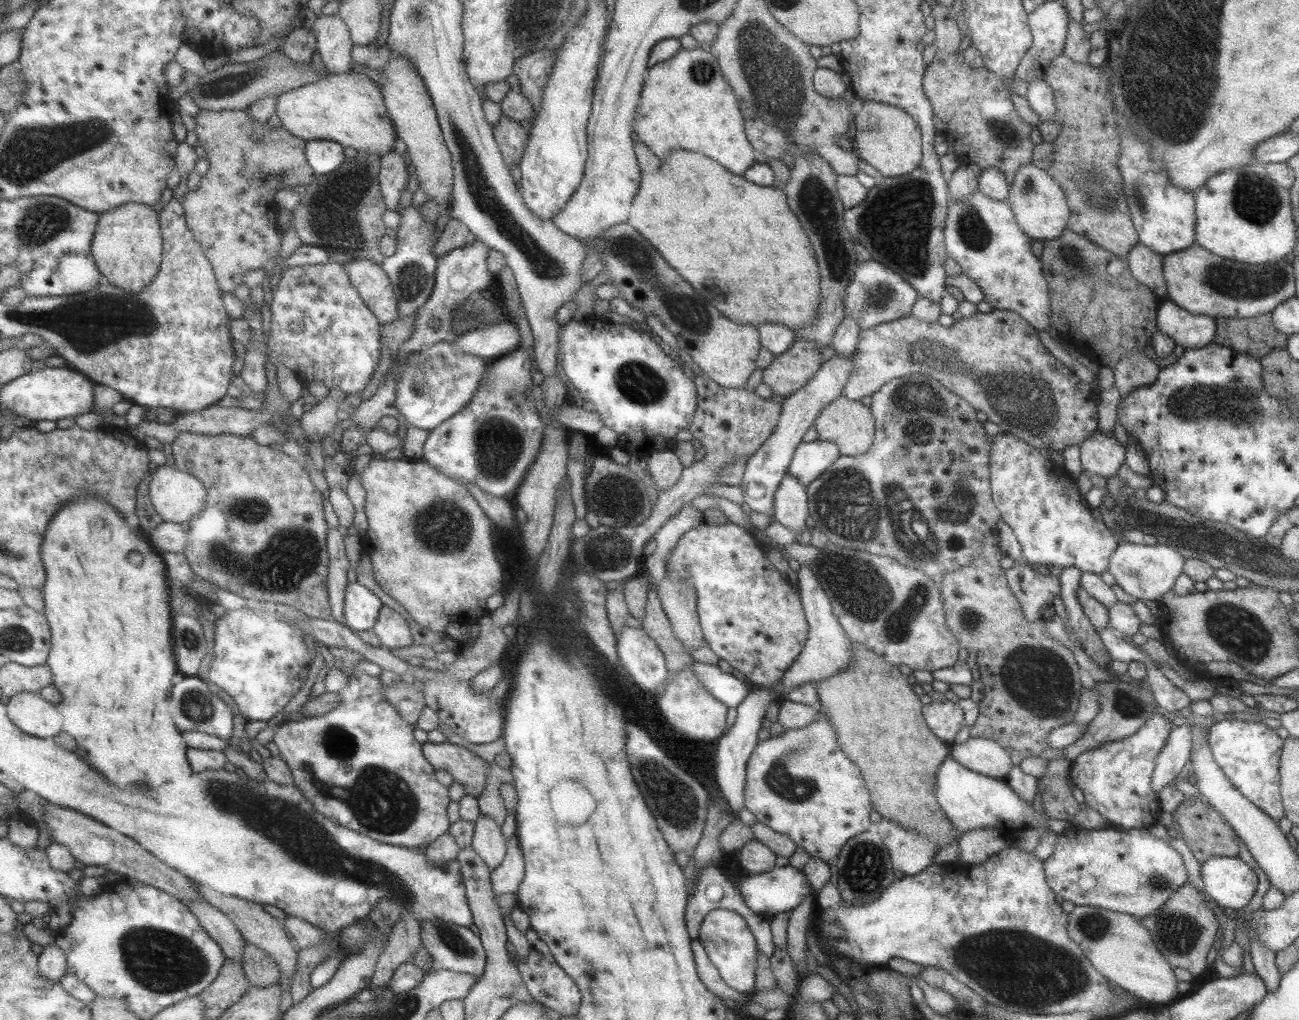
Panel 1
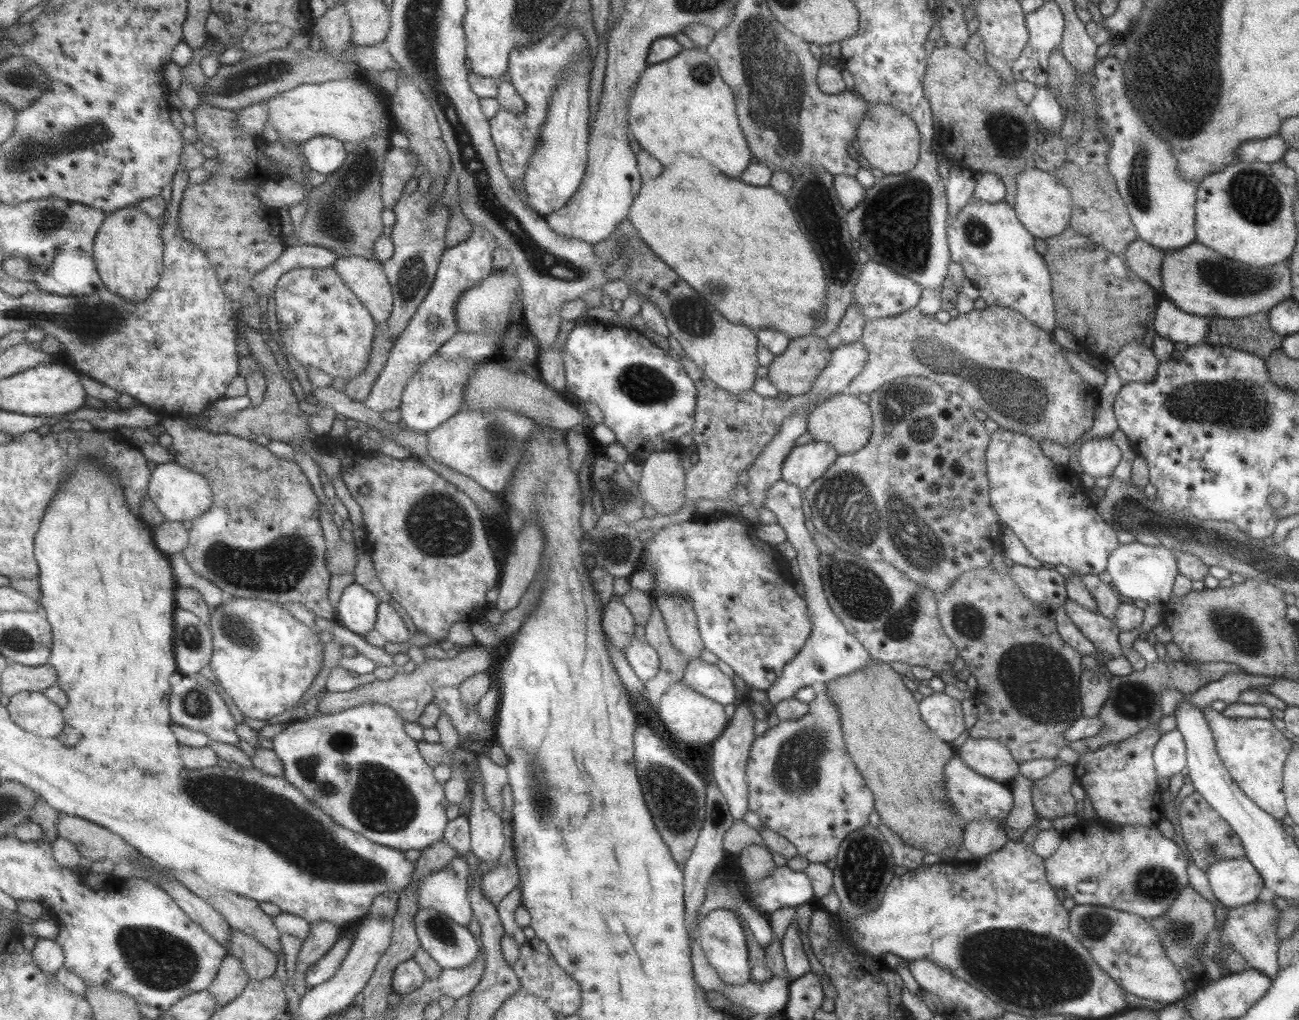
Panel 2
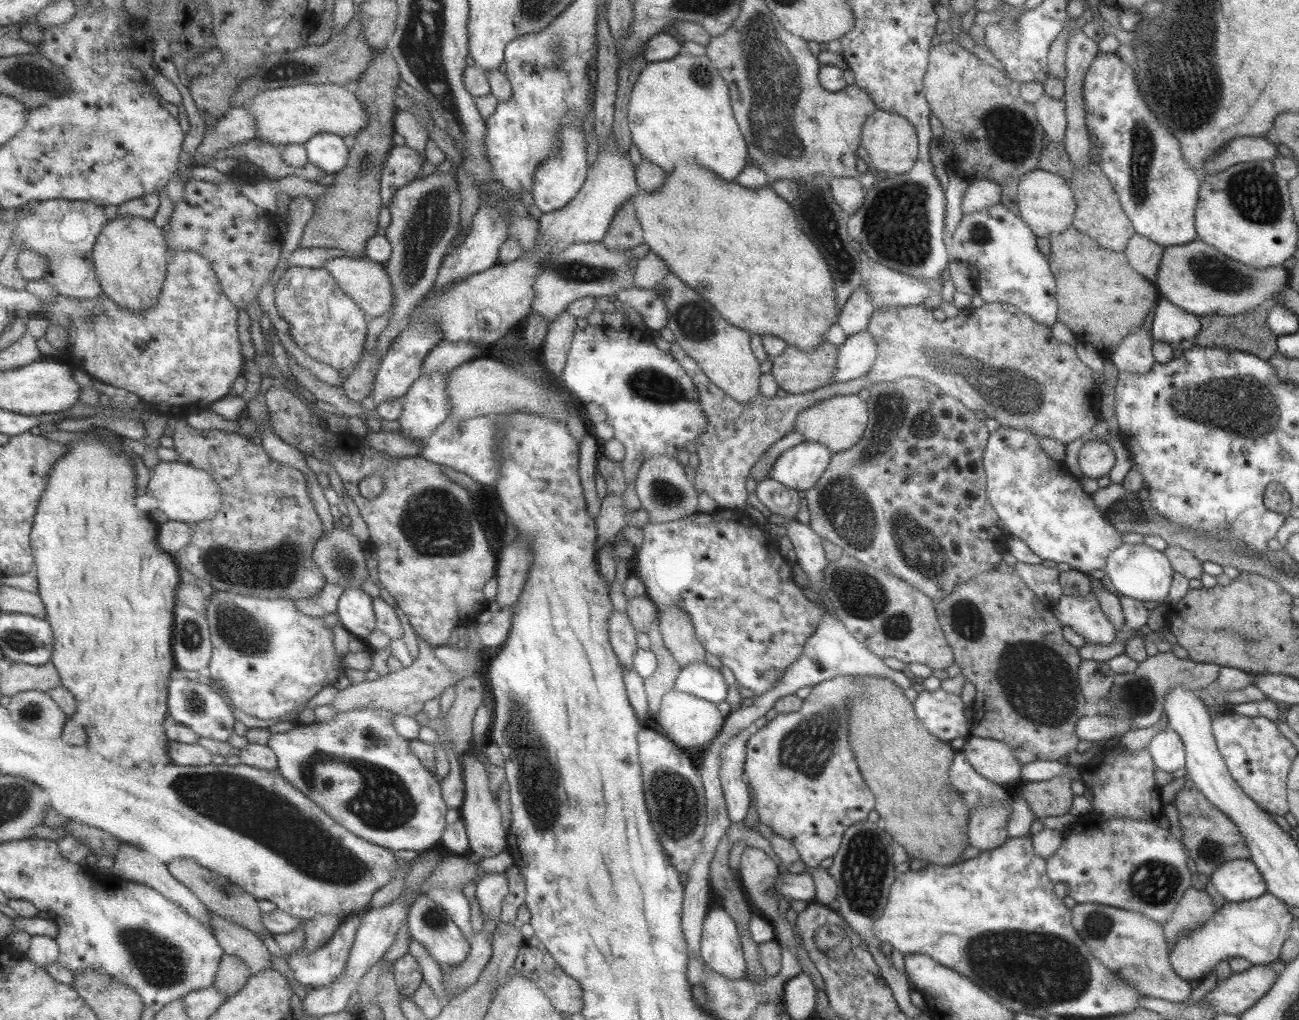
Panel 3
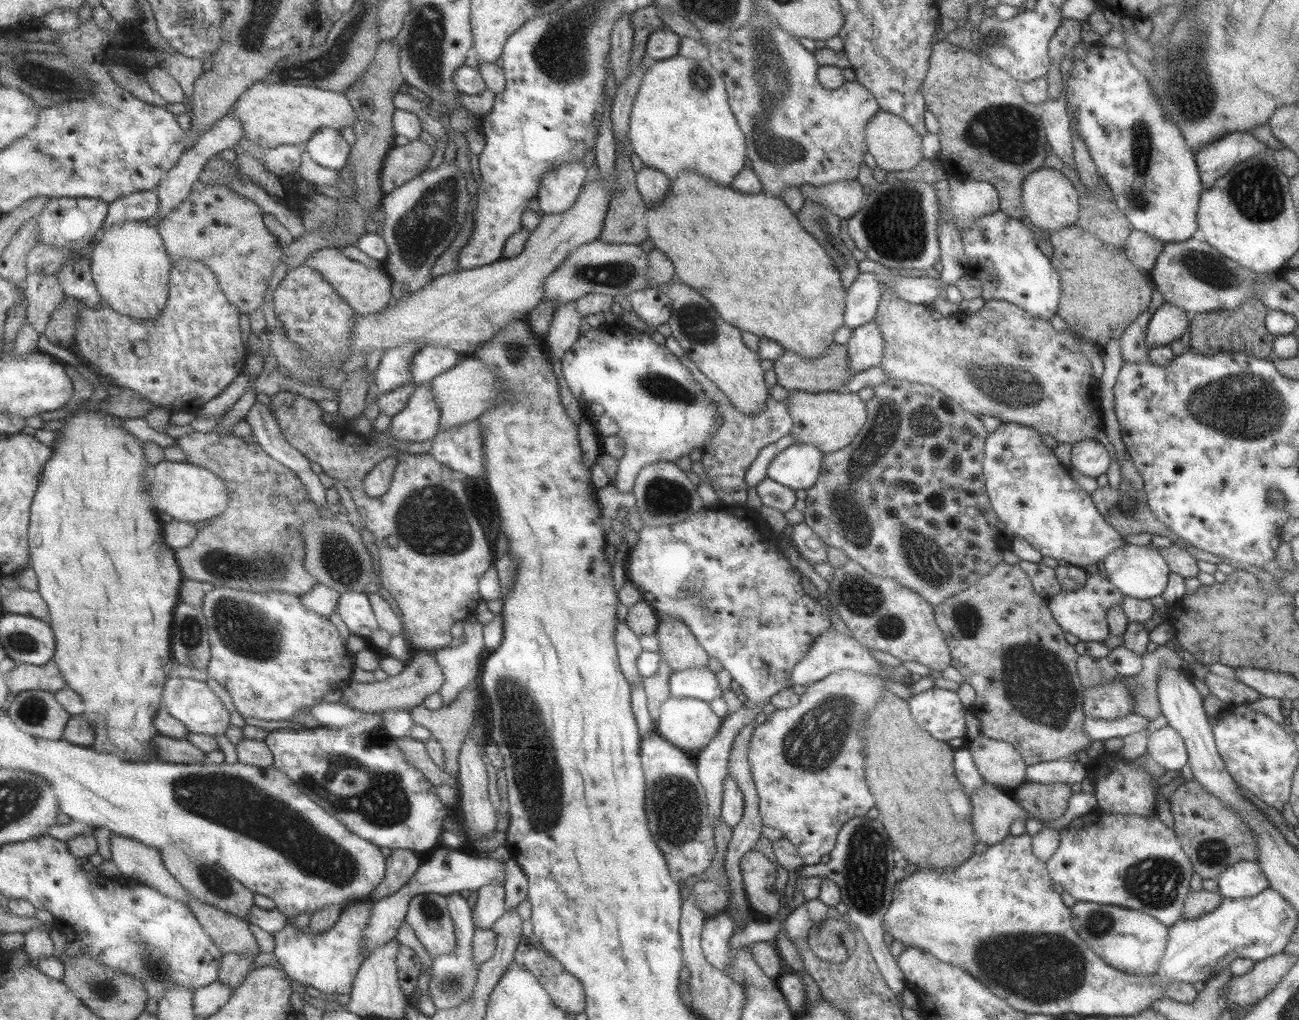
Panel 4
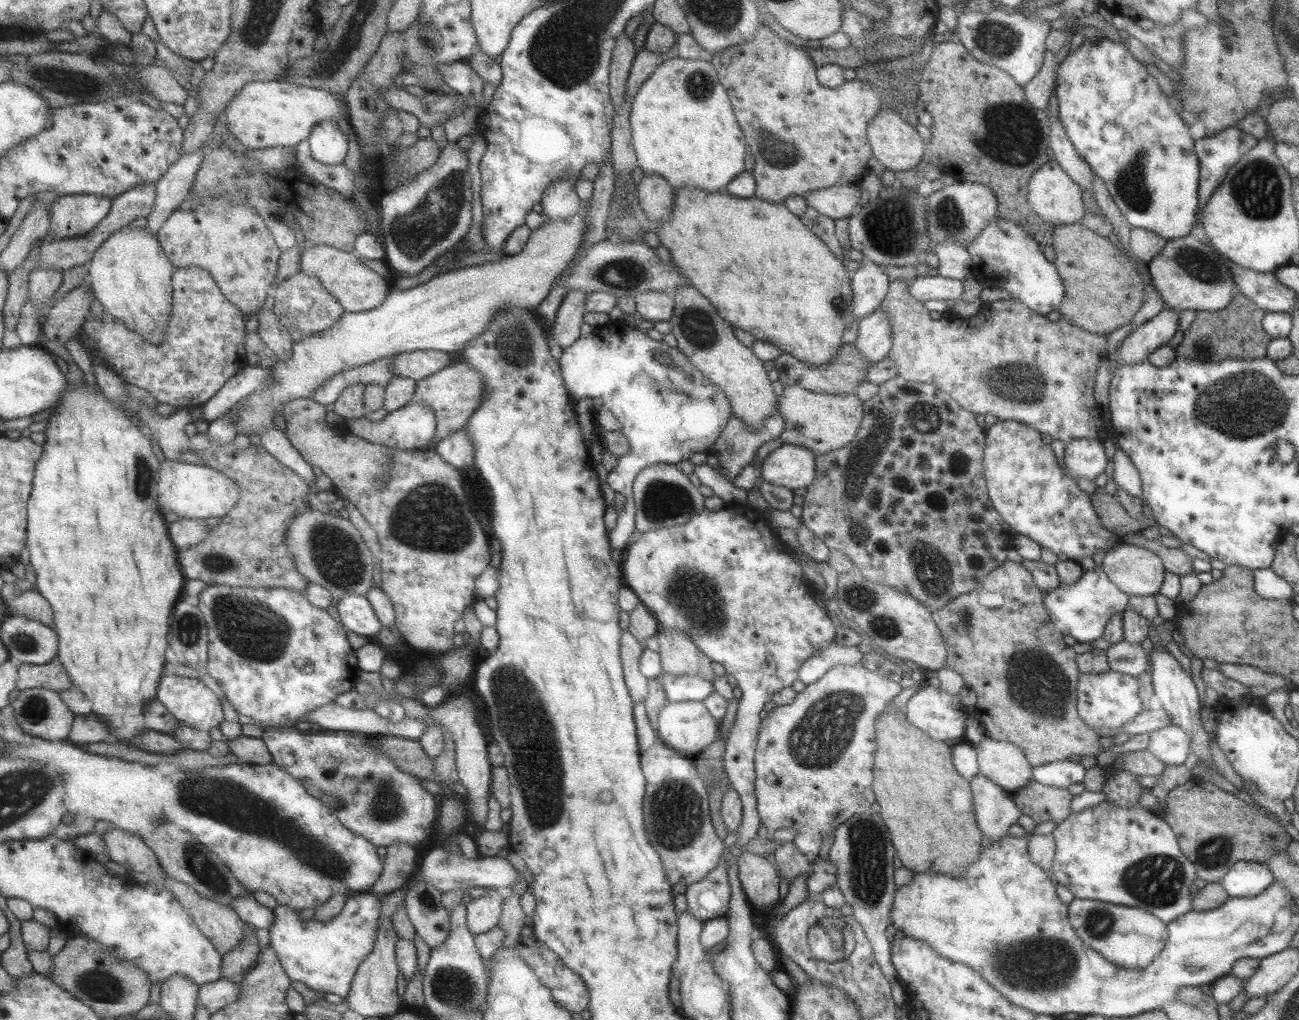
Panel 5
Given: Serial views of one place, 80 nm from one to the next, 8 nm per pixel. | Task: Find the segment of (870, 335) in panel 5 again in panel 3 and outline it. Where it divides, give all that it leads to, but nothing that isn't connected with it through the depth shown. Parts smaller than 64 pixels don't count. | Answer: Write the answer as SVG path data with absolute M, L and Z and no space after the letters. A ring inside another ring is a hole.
M866 330L846 337L843 344L837 346L837 362L829 385L845 382L865 375L875 360L875 342Z

